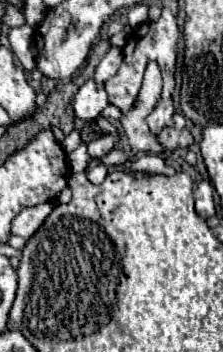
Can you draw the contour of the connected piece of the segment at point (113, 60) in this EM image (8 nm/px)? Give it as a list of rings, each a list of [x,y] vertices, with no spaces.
[[[112,47],[112,49],[104,55],[104,59],[100,61],[100,65],[96,67],[94,79],[96,79],[98,83],[106,83],[106,81],[118,71],[120,63],[122,63],[122,51],[116,49],[116,47]]]

